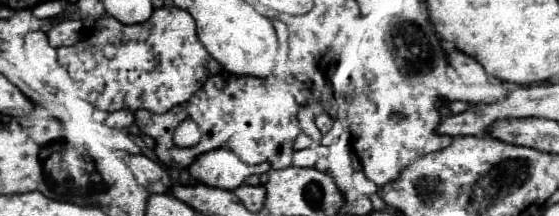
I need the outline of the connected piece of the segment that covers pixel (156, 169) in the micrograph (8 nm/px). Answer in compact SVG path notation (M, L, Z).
M119 151L119 155L131 167L139 185L143 185L149 193L171 193L171 187L173 187L171 179L159 163L155 163L145 155L129 155L123 151Z

